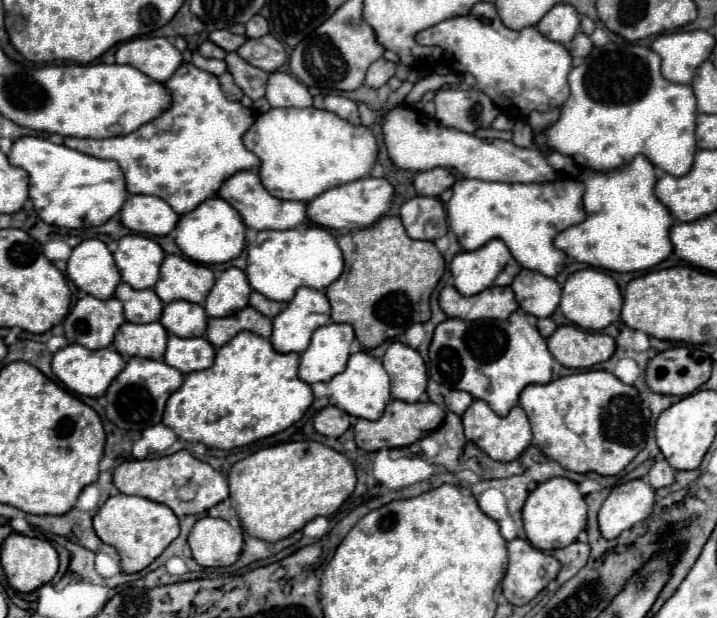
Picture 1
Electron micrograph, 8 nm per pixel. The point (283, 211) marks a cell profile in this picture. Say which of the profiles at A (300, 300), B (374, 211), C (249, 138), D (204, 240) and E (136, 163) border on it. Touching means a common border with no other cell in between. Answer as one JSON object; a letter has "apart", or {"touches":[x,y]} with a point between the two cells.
{"A":"apart","B":{"touches":[305,213]},"C":{"touches":[273,195]},"D":{"touches":[235,209]},"E":{"touches":[232,175]}}

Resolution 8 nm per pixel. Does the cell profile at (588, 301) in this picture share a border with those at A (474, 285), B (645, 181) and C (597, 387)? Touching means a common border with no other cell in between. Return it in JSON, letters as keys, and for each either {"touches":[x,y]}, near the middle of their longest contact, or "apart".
{"A":"apart","B":{"touches":[598,268]},"C":"apart"}

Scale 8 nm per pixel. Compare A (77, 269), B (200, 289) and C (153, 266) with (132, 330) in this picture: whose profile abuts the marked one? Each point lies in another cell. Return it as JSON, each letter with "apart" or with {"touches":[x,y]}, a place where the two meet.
{"A":"apart","B":"apart","C":"apart"}

